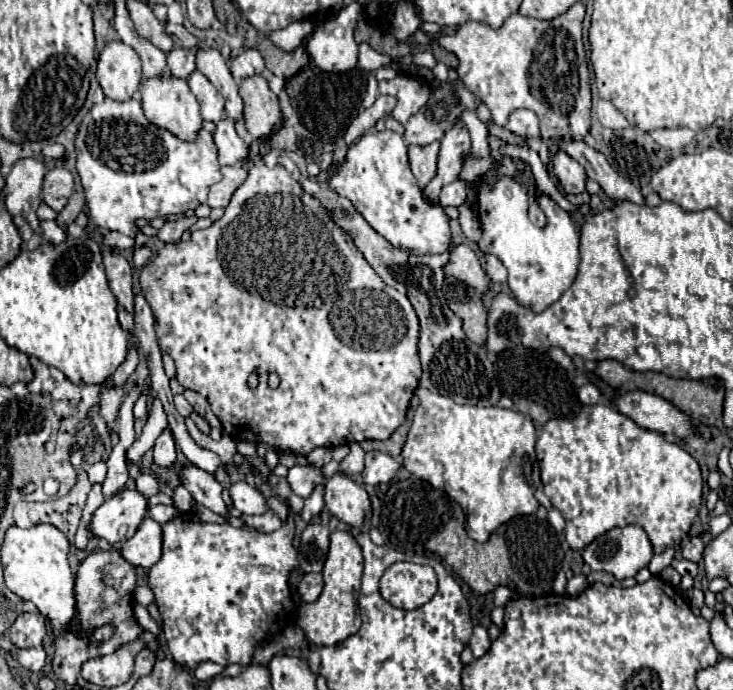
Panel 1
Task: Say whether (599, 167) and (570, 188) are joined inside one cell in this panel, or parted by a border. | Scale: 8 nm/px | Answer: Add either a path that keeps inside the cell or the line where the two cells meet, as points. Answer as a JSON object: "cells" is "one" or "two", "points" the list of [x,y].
{"cells":"two","points":[[561,148],[565,149],[565,152],[571,158],[577,160],[581,166],[585,167],[588,179]]}

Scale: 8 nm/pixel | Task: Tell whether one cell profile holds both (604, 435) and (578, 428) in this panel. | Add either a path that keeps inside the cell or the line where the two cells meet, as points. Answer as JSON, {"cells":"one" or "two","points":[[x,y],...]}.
{"cells":"one","points":[[602,434]]}

